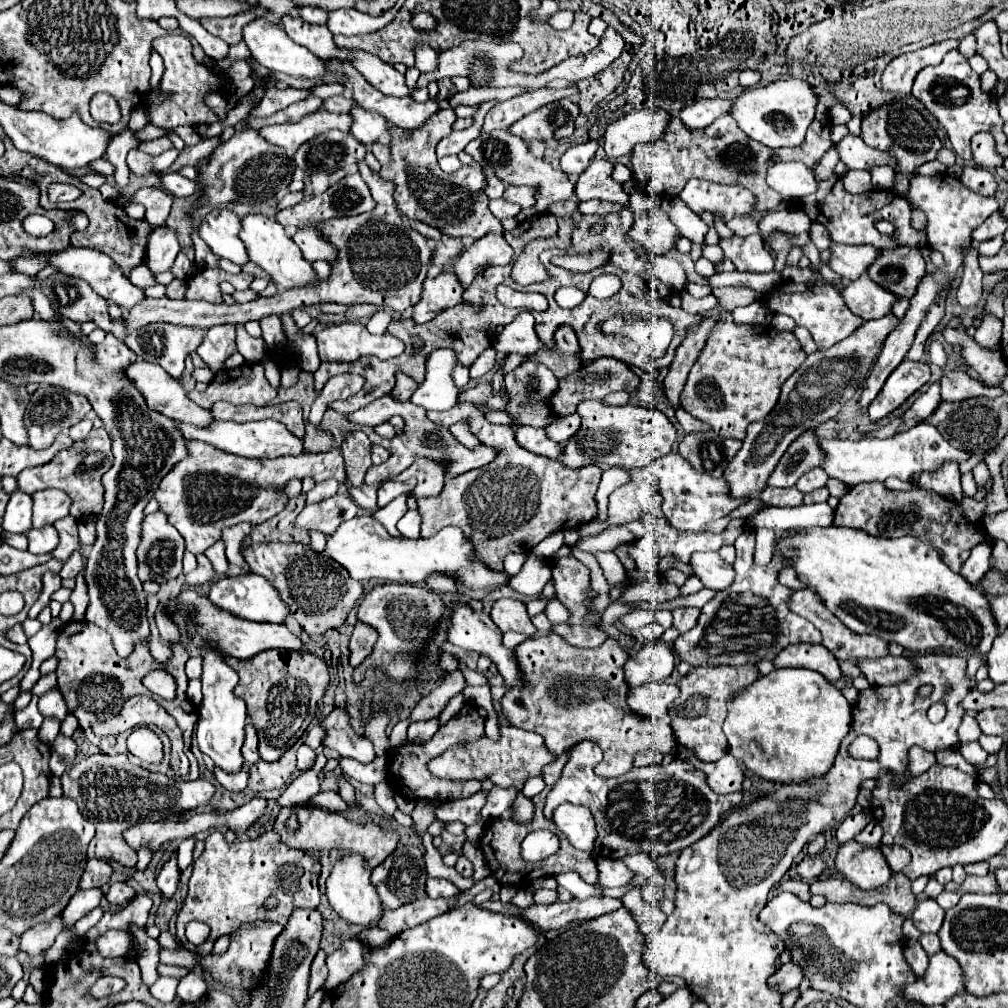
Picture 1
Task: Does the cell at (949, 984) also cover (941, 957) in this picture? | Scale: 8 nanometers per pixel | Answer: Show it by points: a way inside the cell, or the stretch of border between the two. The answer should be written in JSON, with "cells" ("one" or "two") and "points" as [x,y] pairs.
{"cells":"one","points":[[948,971]]}

